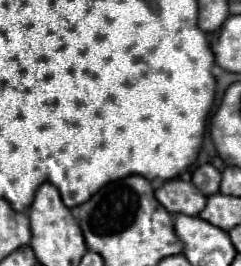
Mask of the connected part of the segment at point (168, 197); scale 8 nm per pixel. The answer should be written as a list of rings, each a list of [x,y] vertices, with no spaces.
[[[170,179],[160,189],[156,189],[156,199],[170,213],[198,215],[206,207],[206,197],[190,183],[182,179]]]

